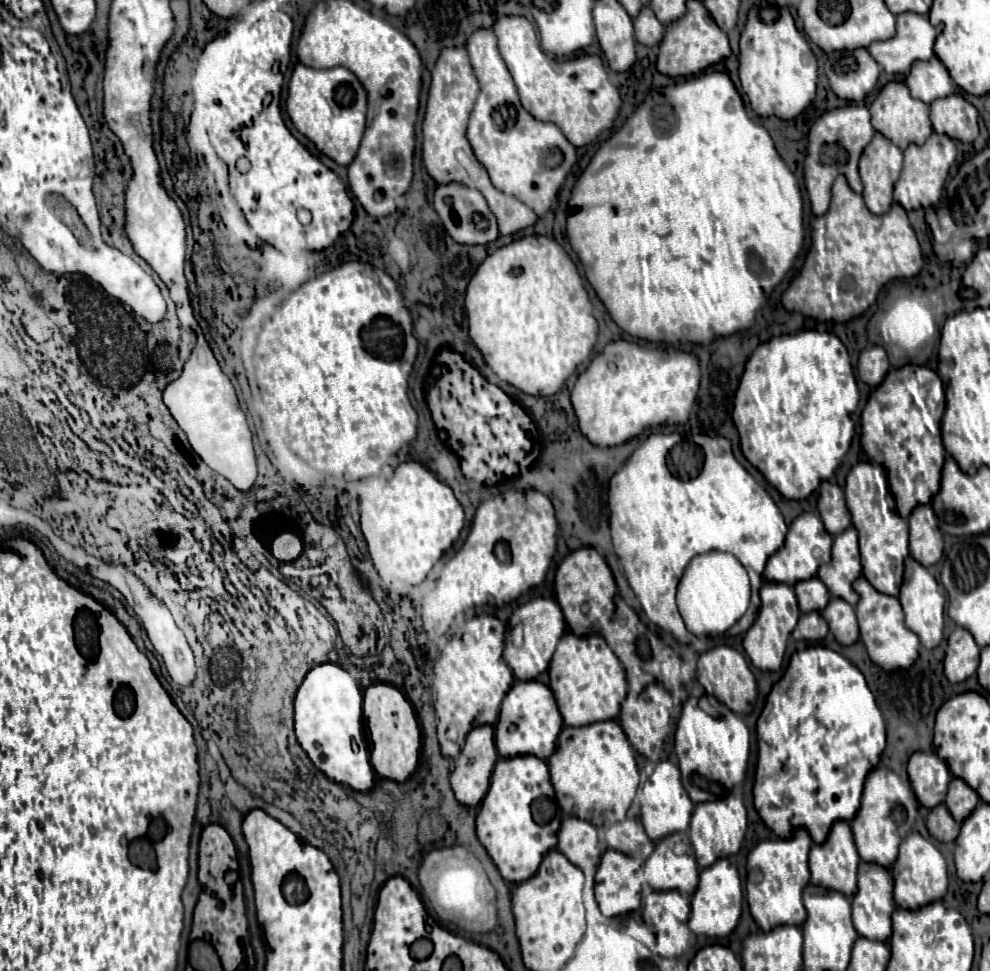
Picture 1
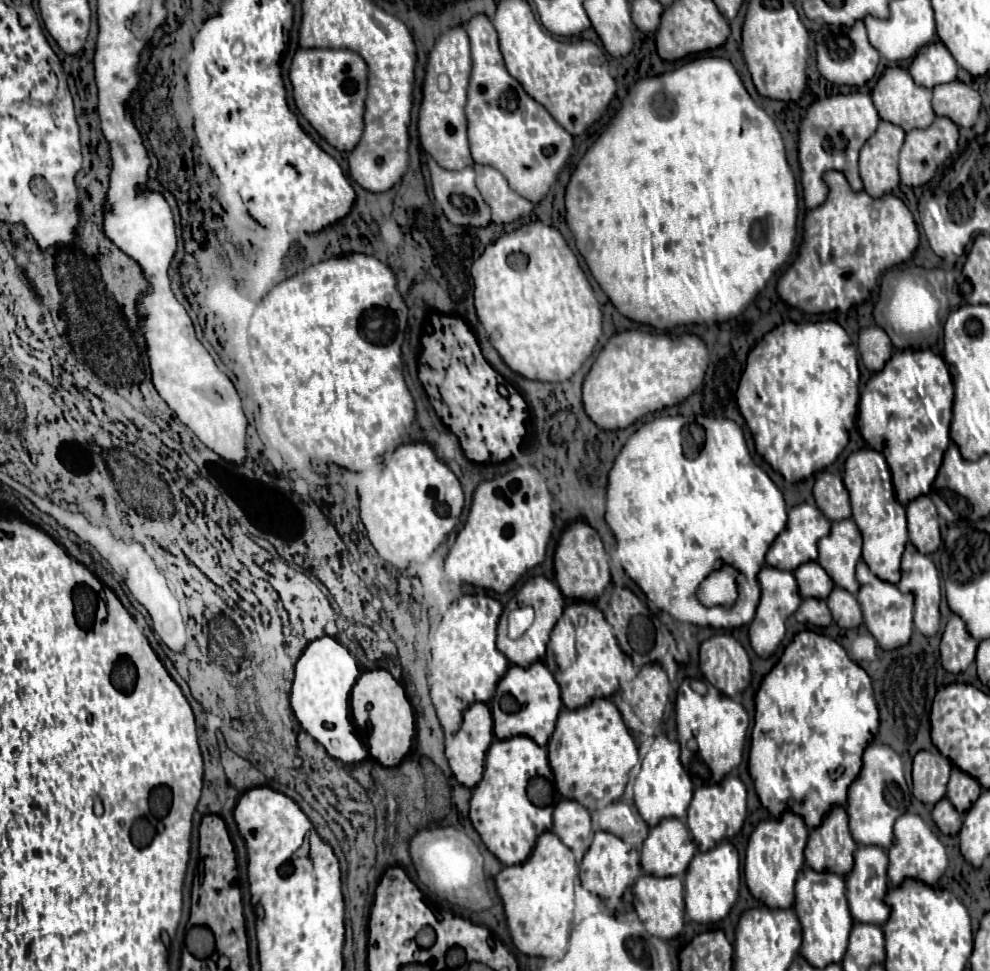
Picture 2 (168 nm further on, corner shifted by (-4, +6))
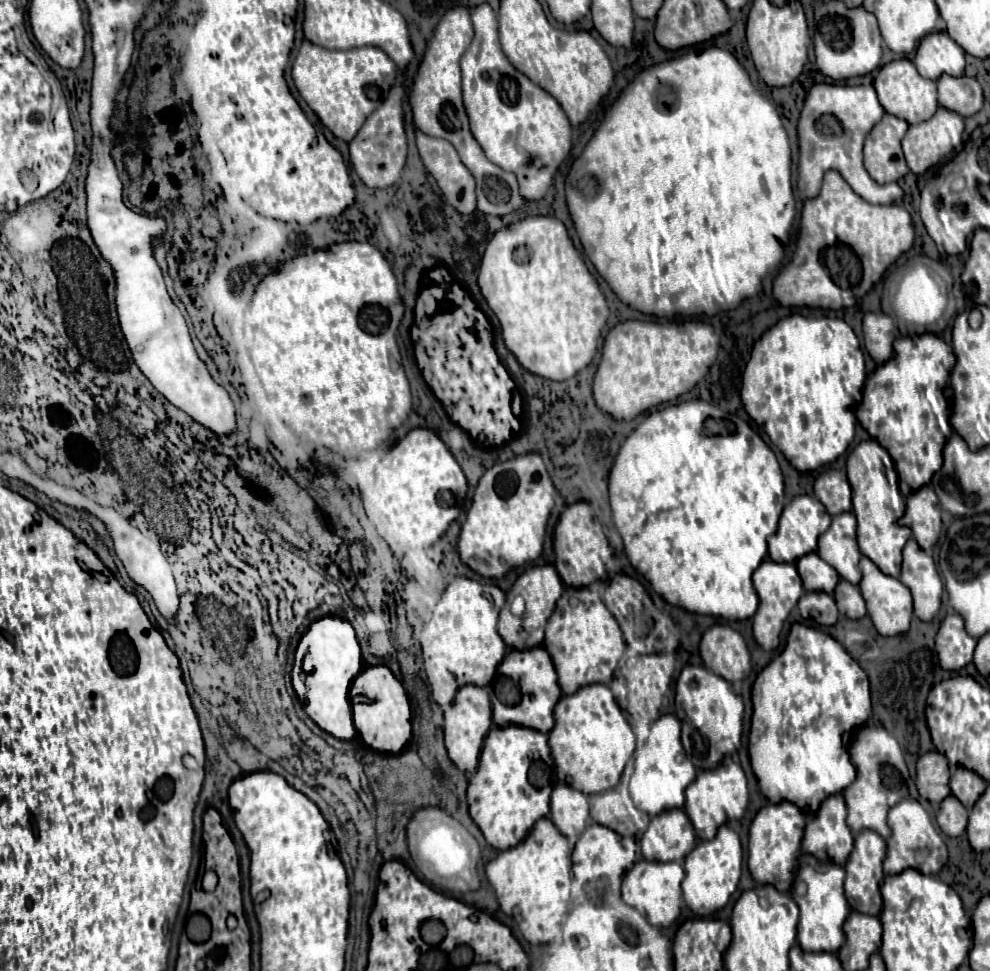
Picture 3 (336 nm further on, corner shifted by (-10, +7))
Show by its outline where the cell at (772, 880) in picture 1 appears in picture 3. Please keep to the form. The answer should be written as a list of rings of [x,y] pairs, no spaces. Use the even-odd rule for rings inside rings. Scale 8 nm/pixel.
[[[792,802],[768,804],[756,814],[750,826],[750,842],[748,842],[748,856],[750,856],[748,868],[756,882],[772,884],[780,892],[790,890],[796,878],[796,866],[798,866],[800,846],[804,838],[804,826],[806,826],[806,818],[800,812],[800,808]]]

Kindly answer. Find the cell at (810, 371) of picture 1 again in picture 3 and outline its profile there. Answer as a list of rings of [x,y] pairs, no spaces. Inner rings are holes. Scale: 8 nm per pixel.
[[[788,316],[772,326],[754,344],[752,356],[742,378],[742,402],[746,390],[746,412],[756,422],[770,442],[798,472],[812,472],[834,462],[850,446],[856,428],[856,406],[862,398],[866,380],[864,354],[852,328],[838,318],[804,318]]]

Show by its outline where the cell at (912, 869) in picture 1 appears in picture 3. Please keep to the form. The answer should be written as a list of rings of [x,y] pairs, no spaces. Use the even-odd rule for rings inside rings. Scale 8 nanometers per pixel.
[[[904,800],[896,804],[888,814],[888,824],[892,828],[892,838],[888,838],[888,852],[884,860],[886,874],[900,874],[908,868],[920,870],[922,874],[938,874],[948,862],[948,848],[940,834],[934,830],[928,812],[916,800]]]

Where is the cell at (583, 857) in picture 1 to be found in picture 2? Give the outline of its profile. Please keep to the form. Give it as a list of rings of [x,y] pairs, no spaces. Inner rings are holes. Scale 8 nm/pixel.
[[[574,799],[558,801],[552,813],[552,831],[558,833],[562,843],[574,851],[576,859],[582,859],[592,841],[592,823],[588,809]]]

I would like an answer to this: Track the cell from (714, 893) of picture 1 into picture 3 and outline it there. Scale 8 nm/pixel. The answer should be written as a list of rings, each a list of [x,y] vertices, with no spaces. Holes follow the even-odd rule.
[[[720,826],[718,834],[714,840],[696,844],[692,854],[688,854],[684,862],[686,878],[684,878],[684,902],[688,908],[702,918],[712,916],[714,912],[722,910],[730,896],[736,892],[738,882],[740,882],[740,872],[742,872],[742,844],[738,834],[728,828]]]

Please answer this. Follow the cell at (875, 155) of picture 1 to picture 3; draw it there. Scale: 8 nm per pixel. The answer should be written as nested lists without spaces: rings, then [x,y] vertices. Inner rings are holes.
[[[884,114],[884,118],[868,134],[864,142],[864,168],[878,184],[898,182],[908,174],[900,146],[906,132],[908,122]]]

